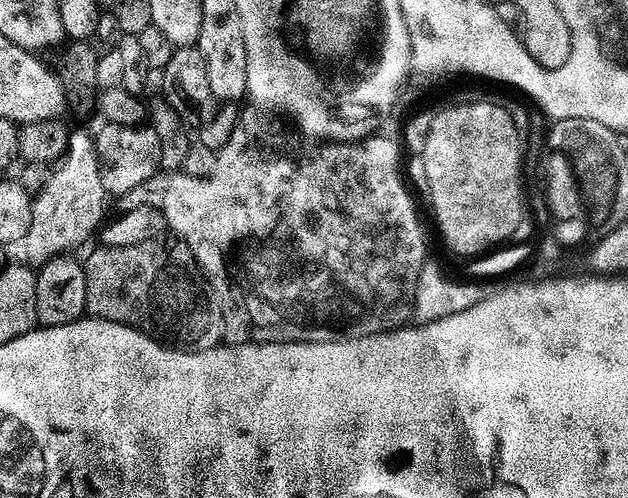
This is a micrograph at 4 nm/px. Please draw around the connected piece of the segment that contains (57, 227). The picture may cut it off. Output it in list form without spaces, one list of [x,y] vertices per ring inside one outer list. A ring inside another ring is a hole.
[[[69,131],[68,149],[53,168],[56,169],[45,179],[44,188],[34,196],[30,230],[26,230],[22,241],[22,260],[29,266],[44,265],[55,256],[71,253],[71,248],[86,243],[91,236],[93,239],[105,223],[104,207],[110,204],[110,193],[102,184],[96,142],[91,135]]]

